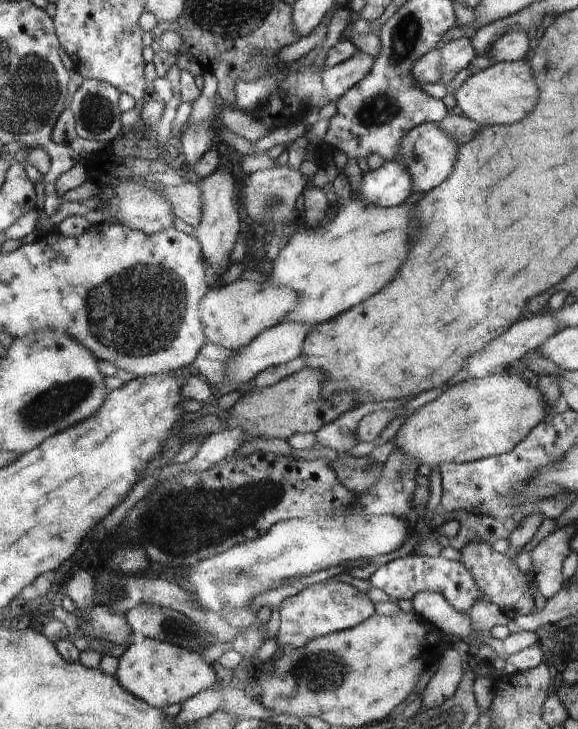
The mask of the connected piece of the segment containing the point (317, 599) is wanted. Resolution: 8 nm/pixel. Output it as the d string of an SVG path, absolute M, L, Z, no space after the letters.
M330 580L308 585L300 593L286 597L277 610L280 612L280 627L274 640L284 654L296 652L319 636L352 628L376 613L375 605L364 590L359 591L350 583Z

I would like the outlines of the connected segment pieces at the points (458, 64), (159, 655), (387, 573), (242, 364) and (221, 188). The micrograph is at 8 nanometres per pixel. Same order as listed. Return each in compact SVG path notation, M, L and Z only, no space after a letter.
M462 36L440 47L441 81L445 82L449 88L454 86L454 76L475 58L475 50L470 39L468 36Z
M145 638L142 642L131 645L124 650L119 658L119 668L116 673L120 686L131 691L136 698L156 708L166 708L170 704L186 702L192 696L214 688L216 676L212 666L208 666L202 656L187 647L176 646L169 641Z
M426 555L404 556L380 566L368 580L371 586L380 588L388 594L390 600L412 600L418 593L434 592L444 596L446 602L457 610L464 613L476 604L476 600L484 600L480 588L476 586L472 574L460 561L453 561L442 557L428 557Z
M286 320L279 325L273 326L271 329L264 330L258 338L250 342L246 348L236 351L236 356L228 362L226 368L226 376L229 382L236 382L249 386L255 376L267 370L267 368L278 366L282 363L293 361L302 354L302 344L306 340L306 335L314 330L318 324L302 324L302 322L294 322L294 320Z
M221 165L210 176L197 180L202 188L202 220L194 229L192 236L200 241L203 257L206 258L208 266L214 270L216 280L222 283L222 276L228 272L232 264L232 250L236 248L236 238L240 232L240 210L238 210L238 184L228 168Z

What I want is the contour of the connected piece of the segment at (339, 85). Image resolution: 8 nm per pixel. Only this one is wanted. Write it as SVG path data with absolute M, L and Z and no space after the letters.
M357 51L350 60L321 70L324 90L328 101L336 101L347 90L366 78L375 66L375 59L363 51Z

